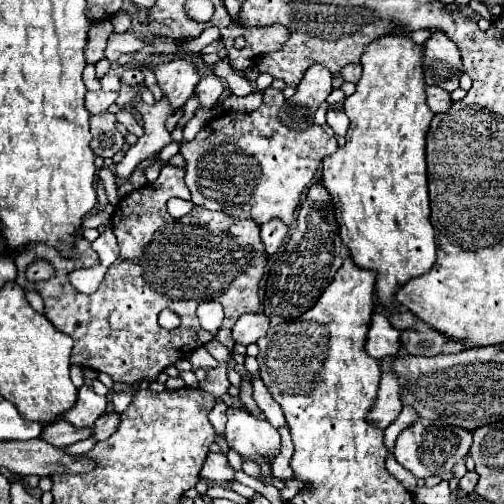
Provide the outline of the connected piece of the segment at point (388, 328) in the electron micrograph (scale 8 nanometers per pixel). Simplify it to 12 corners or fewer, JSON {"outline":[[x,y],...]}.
{"outline":[[373,312],[365,350],[375,360],[399,354],[401,334]]}

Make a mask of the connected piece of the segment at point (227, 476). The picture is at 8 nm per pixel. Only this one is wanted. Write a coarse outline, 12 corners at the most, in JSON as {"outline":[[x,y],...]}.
{"outline":[[209,452],[201,478],[217,484],[234,480],[225,452]]}

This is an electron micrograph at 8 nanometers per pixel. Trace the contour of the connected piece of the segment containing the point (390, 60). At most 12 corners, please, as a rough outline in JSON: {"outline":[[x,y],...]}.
{"outline":[[423,46],[363,56],[323,188],[375,294],[437,262]]}

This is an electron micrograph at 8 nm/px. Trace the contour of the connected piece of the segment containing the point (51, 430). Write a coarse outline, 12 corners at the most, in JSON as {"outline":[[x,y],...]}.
{"outline":[[63,418],[49,422],[41,438],[59,448],[91,436]]}

